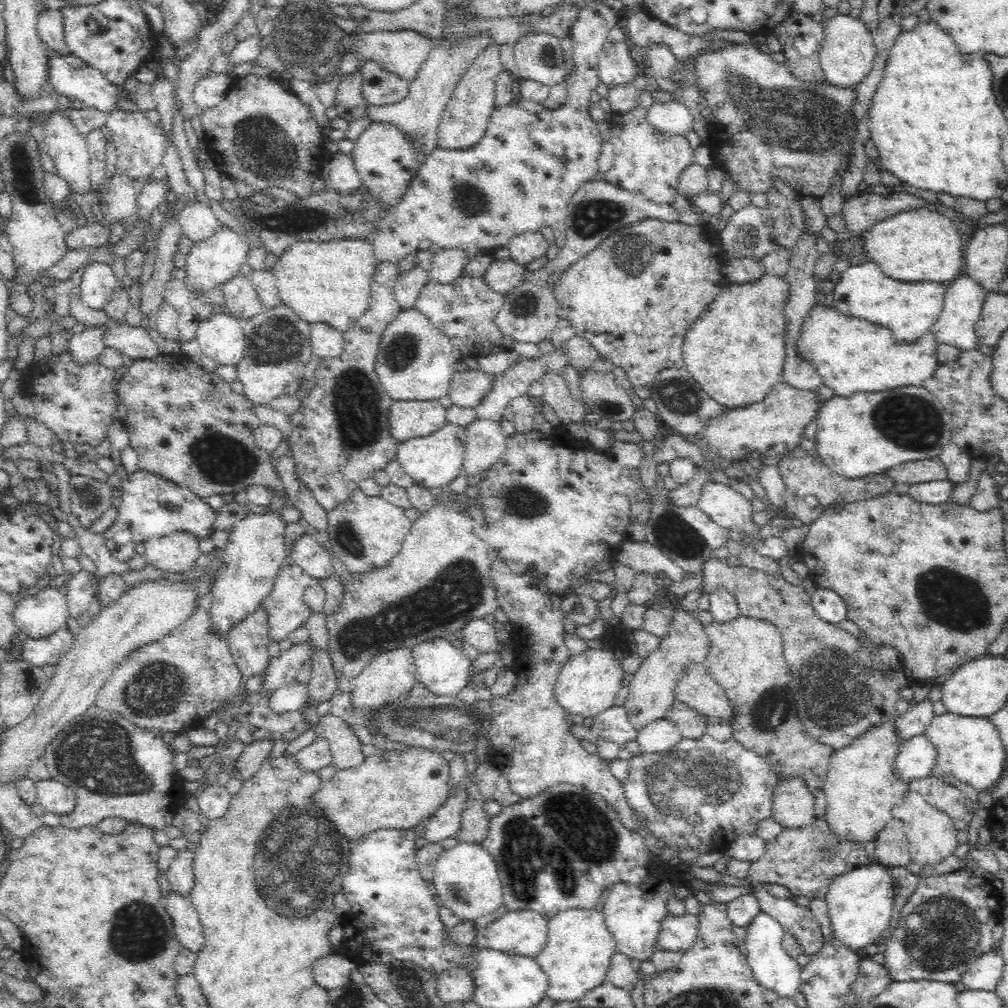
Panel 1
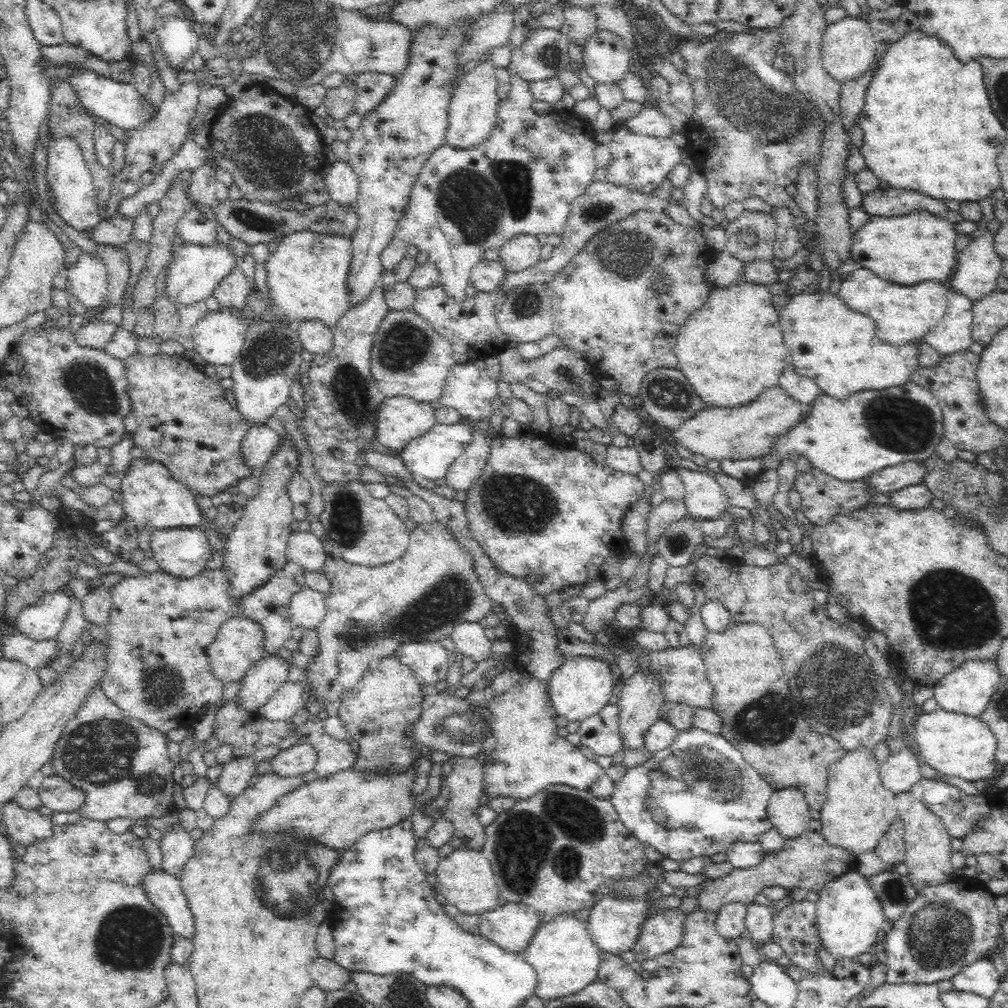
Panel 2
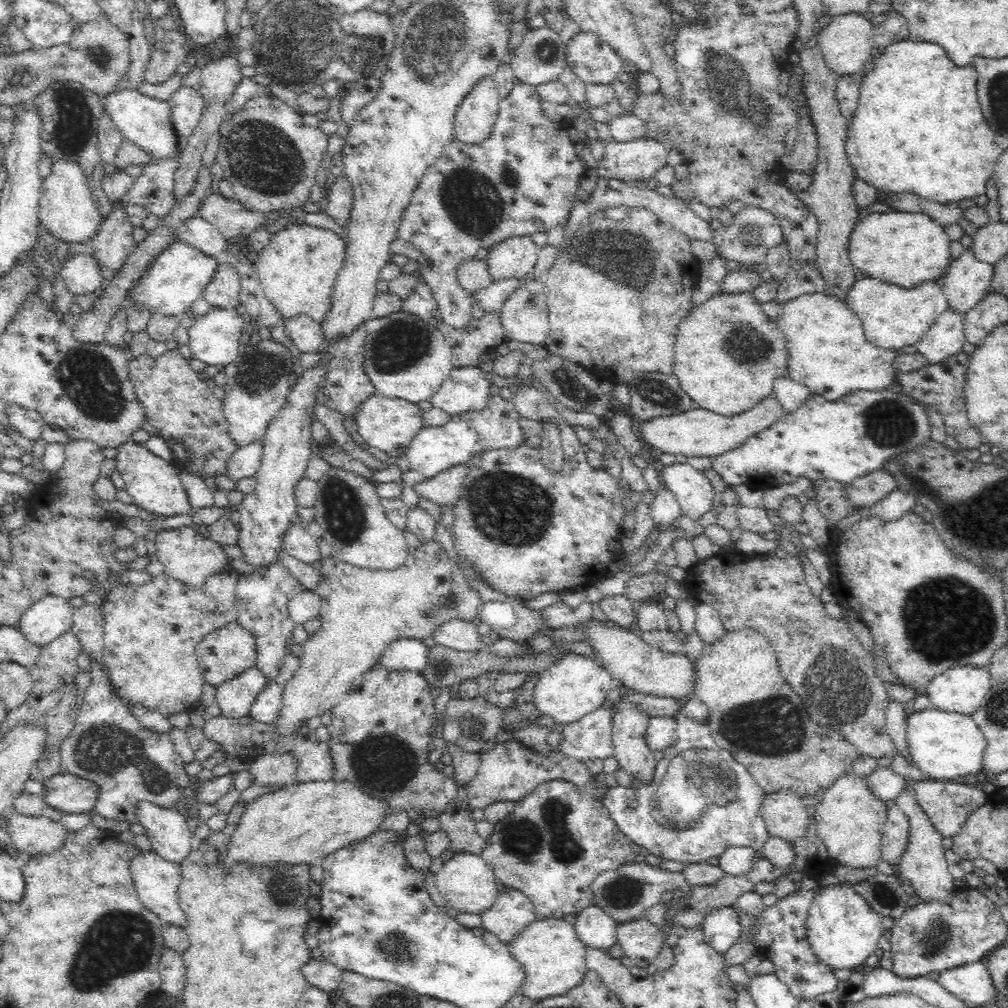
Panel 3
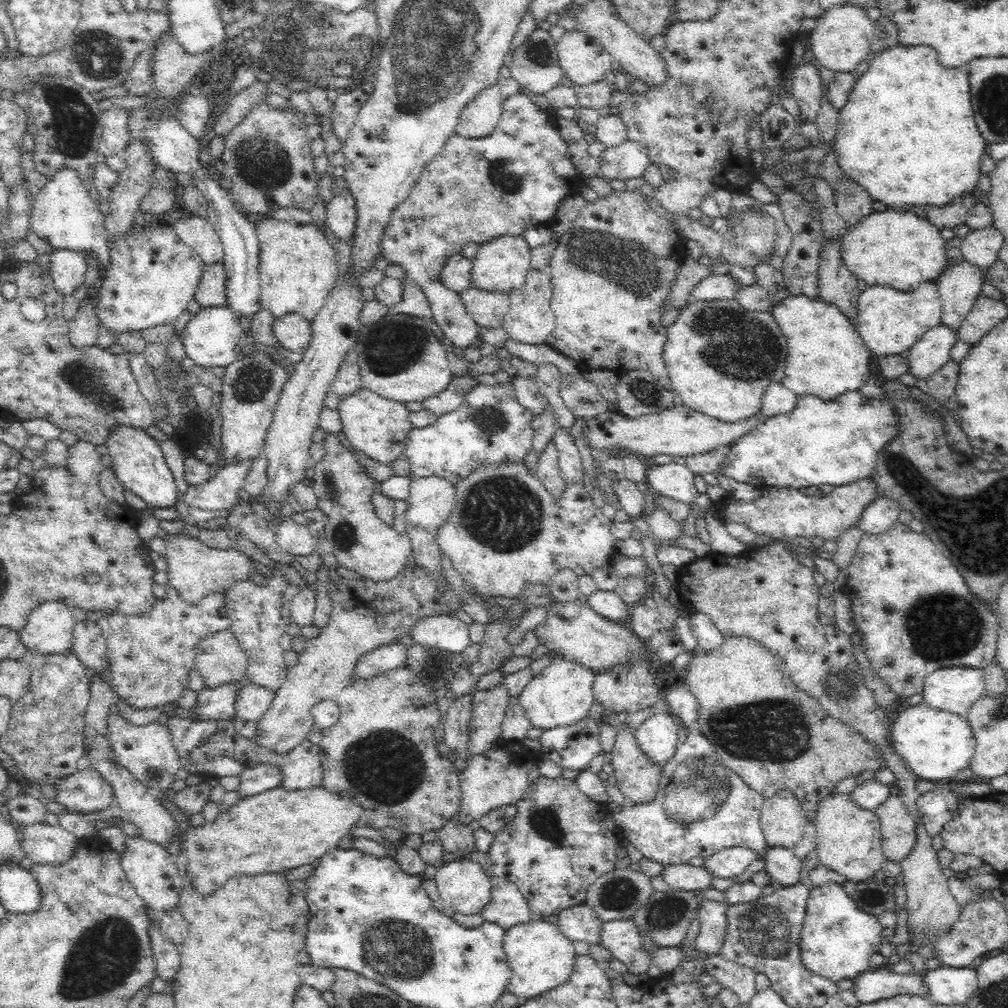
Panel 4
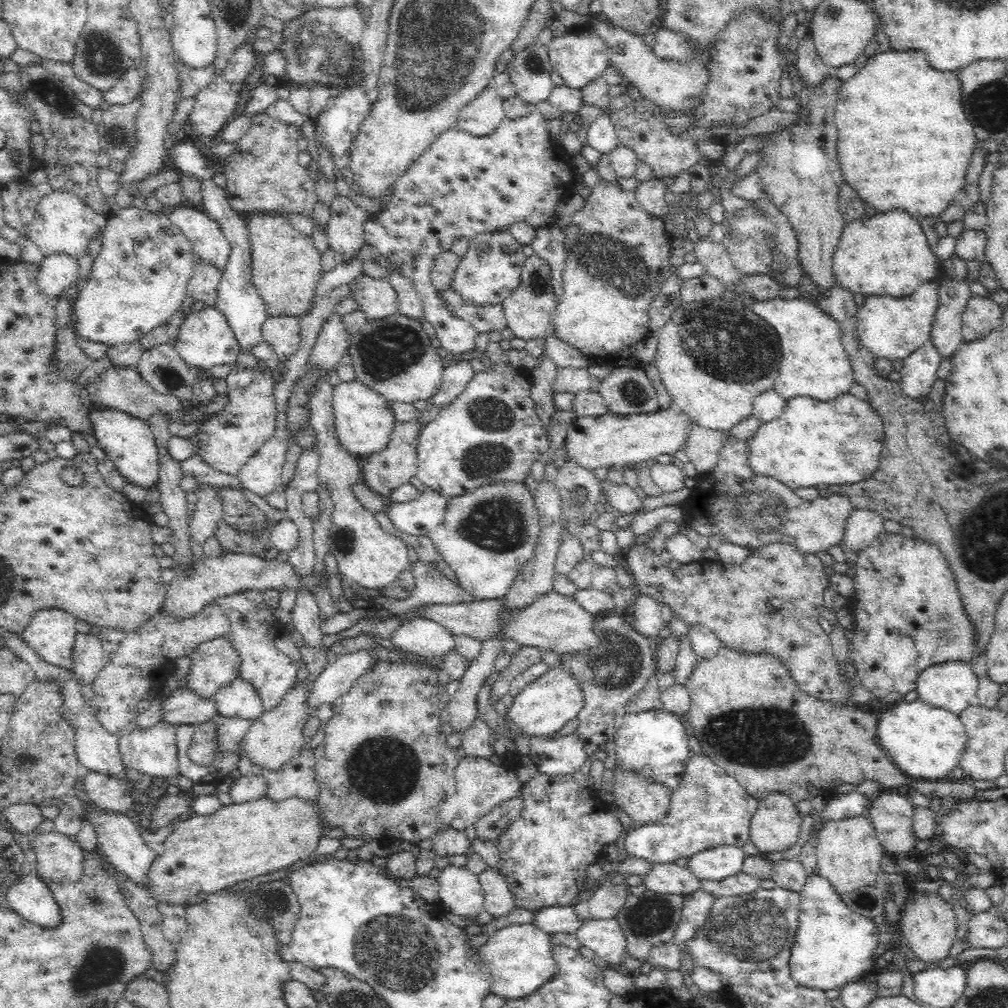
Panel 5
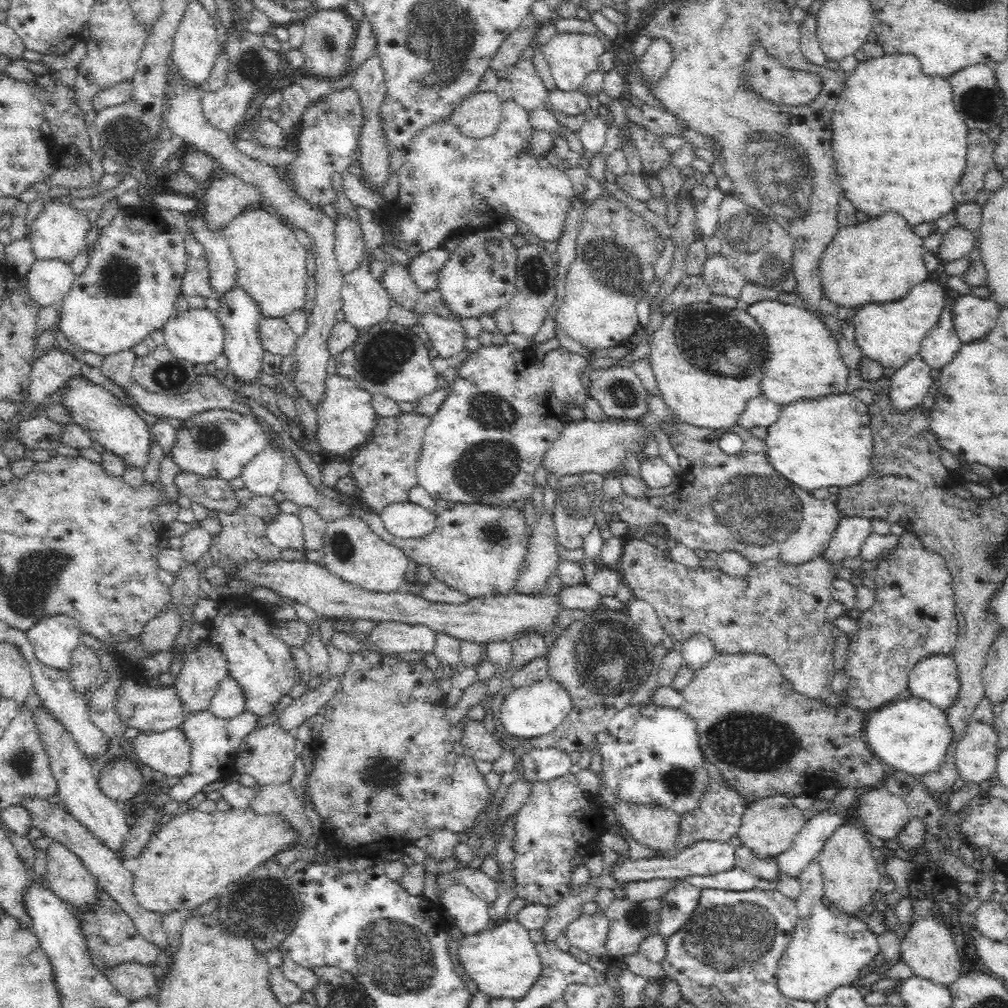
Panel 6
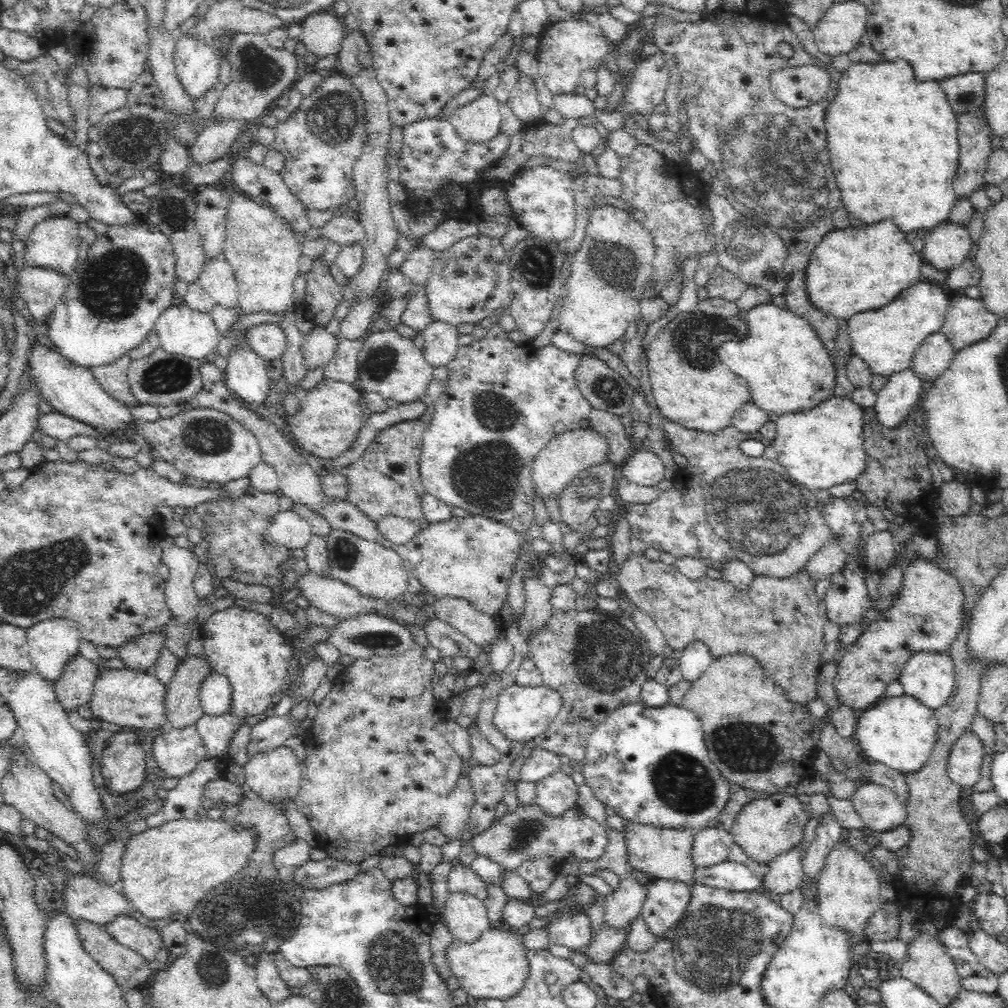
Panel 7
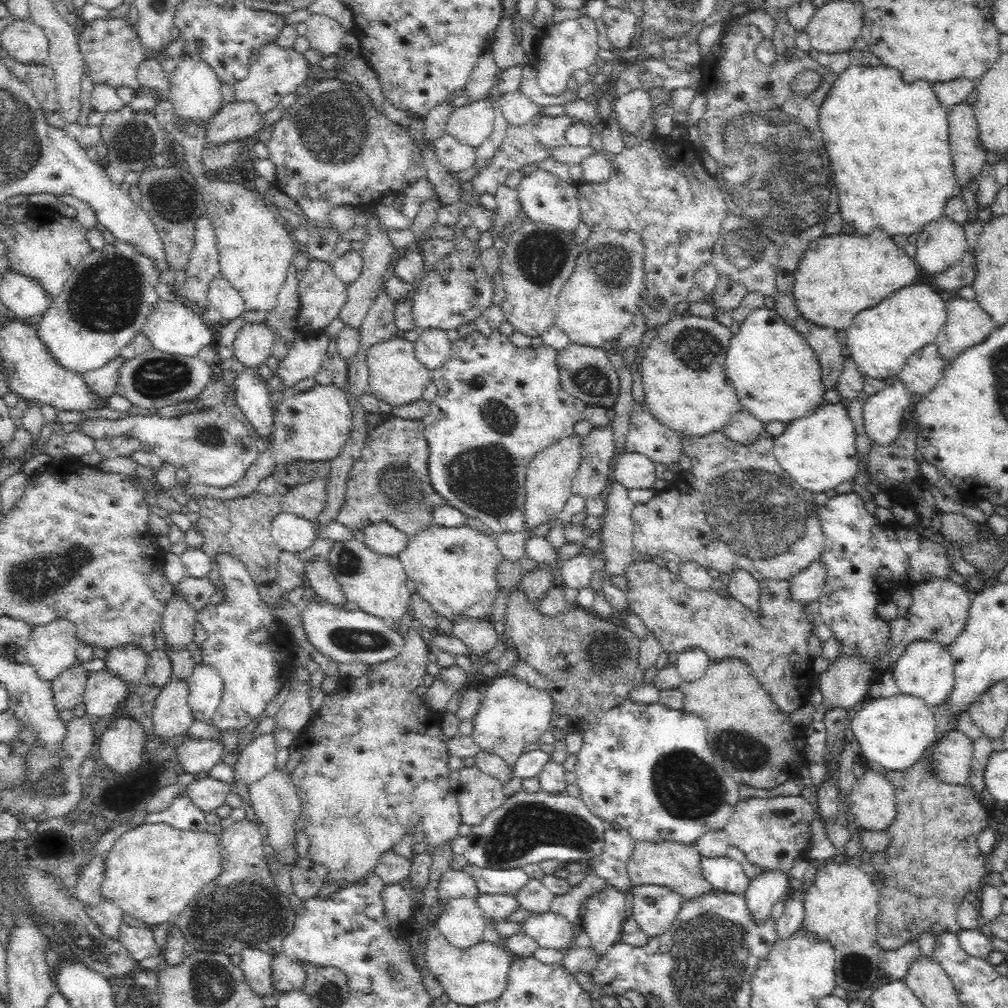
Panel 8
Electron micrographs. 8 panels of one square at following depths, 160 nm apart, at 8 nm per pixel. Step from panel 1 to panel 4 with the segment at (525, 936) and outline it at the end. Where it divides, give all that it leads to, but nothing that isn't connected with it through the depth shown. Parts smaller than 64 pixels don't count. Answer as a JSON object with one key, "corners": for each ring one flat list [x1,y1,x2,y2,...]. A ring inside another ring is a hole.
{"corners":[[490,875,490,883,492,898,480,913,485,922,494,924,506,932,514,929,514,926,527,924,532,920,528,901,514,883,493,875]]}

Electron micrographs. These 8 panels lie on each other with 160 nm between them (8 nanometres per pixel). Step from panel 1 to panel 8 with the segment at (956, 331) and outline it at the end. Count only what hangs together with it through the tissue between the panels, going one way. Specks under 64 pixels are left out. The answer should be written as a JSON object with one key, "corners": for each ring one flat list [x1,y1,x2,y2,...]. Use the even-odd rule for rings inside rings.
{"corners":[[895,378,891,386,870,395,863,403,864,425,871,441,888,446,901,434,900,423,907,422,911,407,912,393,906,383]]}

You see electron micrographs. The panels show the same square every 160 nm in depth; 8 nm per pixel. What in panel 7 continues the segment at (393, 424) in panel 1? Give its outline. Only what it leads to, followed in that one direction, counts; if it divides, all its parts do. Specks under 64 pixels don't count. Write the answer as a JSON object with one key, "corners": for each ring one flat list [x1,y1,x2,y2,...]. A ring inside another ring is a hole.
{"corners":[[323,379,307,392,300,401,300,410,287,416,287,421,300,448,318,457,335,459,356,441,366,415,360,392,352,384]]}

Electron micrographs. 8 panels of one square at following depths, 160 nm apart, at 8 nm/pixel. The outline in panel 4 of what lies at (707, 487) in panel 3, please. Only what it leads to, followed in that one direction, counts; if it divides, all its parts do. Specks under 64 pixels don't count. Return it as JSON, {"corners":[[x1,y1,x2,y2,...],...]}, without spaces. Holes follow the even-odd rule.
{"corners":[[674,461,664,465,649,464,646,483,658,496,672,498,686,506,692,506,700,496,694,473,686,465]]}

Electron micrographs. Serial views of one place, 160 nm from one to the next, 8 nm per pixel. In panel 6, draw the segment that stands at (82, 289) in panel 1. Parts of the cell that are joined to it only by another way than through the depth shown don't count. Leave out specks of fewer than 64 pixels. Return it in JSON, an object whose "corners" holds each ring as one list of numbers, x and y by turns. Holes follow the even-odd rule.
{"corners":[[36,259,25,276,30,297,41,307,60,306,76,277,70,263,60,259]]}

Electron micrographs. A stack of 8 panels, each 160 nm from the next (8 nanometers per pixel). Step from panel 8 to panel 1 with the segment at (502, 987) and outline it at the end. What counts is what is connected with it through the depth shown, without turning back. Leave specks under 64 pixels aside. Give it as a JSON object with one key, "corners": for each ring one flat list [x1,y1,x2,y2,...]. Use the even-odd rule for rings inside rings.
{"corners":[[569,908,548,921,548,929,546,948,535,958,535,961,548,975,550,986,548,986,545,996,556,1002,578,1001,582,1000,584,994,589,990,606,983,606,974,610,968,612,957,616,954,617,946,614,934,607,928,603,912,595,909]]}

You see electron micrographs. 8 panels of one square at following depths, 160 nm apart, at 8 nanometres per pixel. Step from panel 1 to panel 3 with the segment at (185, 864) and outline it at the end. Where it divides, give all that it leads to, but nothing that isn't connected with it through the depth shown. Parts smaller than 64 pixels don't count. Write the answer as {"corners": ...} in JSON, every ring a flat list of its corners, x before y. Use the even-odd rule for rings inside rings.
{"corners":[[140,802,135,822,146,830,154,853,162,861,181,863,195,848,196,843,190,833,192,822,177,811]]}

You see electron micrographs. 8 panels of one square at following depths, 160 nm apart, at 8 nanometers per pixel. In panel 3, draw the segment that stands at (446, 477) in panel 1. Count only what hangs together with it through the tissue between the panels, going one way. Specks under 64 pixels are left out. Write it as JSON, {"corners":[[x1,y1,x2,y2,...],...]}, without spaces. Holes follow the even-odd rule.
{"corners":[[500,395,490,396,488,406,482,412,468,412,450,417,444,426,424,427,410,442,405,456,409,470,420,472,427,479,434,478,443,470,456,464,468,463,476,455,486,450,515,448,522,446,527,440,519,426,519,414,514,403]]}

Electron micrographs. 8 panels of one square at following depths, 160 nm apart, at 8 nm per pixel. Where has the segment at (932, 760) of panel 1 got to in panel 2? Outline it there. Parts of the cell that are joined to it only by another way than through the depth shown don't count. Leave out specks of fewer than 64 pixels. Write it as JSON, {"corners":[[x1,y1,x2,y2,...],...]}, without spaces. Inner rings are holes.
{"corners":[[903,746,897,754,890,755,880,766,880,777,885,786,899,795,911,791,920,782,920,762,918,747]]}

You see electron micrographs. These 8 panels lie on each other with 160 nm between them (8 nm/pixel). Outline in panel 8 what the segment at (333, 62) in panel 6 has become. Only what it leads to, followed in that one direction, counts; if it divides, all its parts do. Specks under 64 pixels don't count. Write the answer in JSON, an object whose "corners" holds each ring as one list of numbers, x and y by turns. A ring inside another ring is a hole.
{"corners":[[312,14,306,19,307,31,305,32,305,37,310,42,310,48,316,50,316,52,321,52,324,55,331,55,333,53,338,53,342,48,340,42,344,40,348,31,335,20,328,18,327,16,321,14]]}

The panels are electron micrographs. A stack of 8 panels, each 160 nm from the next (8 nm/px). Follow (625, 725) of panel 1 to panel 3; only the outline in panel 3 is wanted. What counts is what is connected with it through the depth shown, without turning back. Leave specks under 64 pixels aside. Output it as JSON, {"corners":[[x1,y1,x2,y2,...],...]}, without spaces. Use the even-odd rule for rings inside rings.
{"corners":[[612,707,597,708,572,724,565,725,558,747,572,758,604,760,614,754]]}

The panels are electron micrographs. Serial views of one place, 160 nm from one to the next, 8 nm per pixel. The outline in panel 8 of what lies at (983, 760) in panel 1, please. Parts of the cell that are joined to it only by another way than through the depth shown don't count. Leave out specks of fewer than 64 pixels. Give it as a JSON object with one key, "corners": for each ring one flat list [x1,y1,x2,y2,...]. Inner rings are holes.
{"corners":[[898,693,887,698,870,698,850,717,850,732,856,750,869,763,882,766,887,771,905,771,916,764,935,742,935,716,931,707,925,705,921,698]]}

